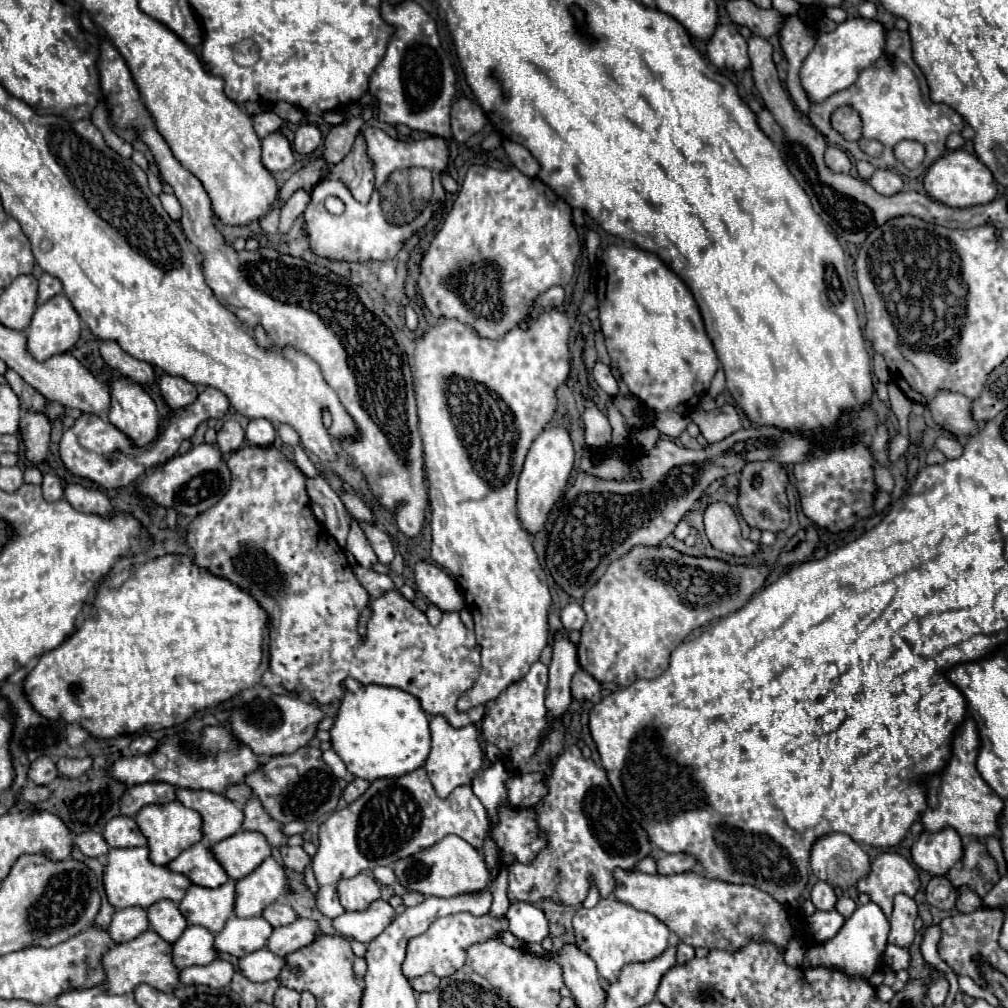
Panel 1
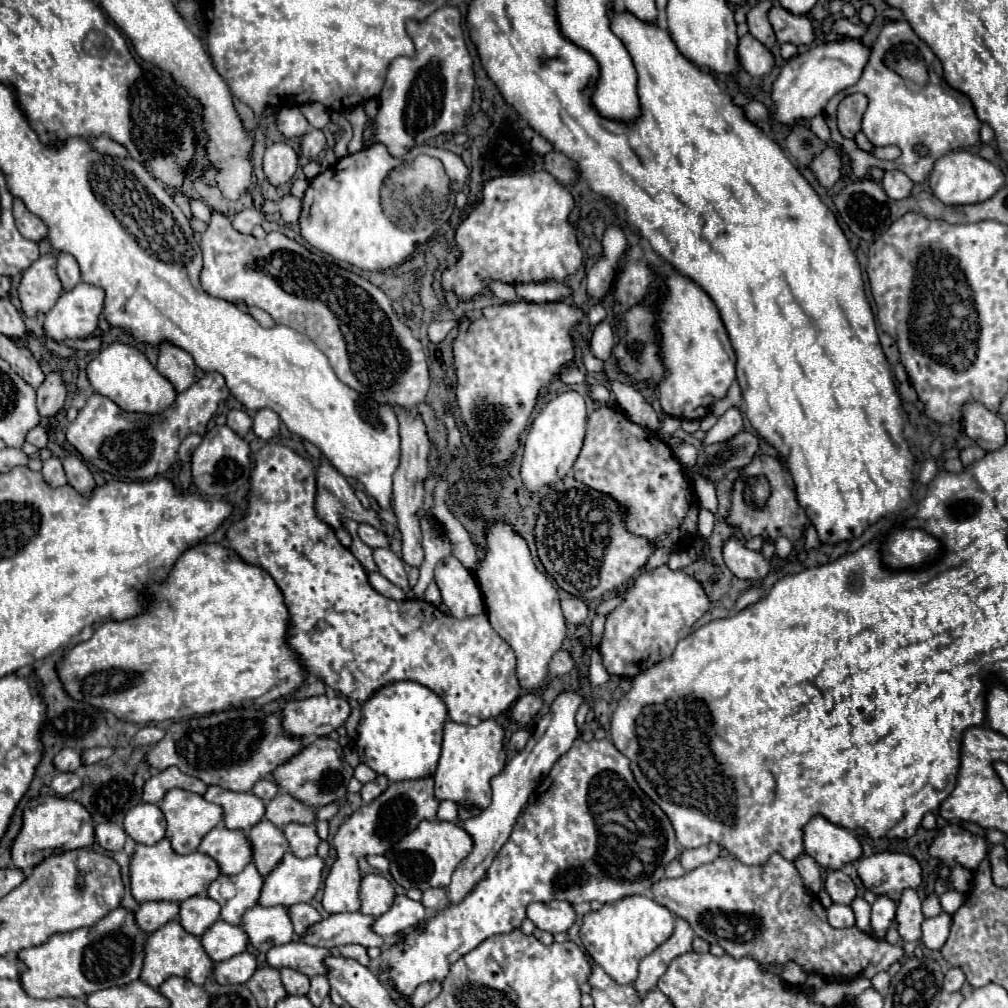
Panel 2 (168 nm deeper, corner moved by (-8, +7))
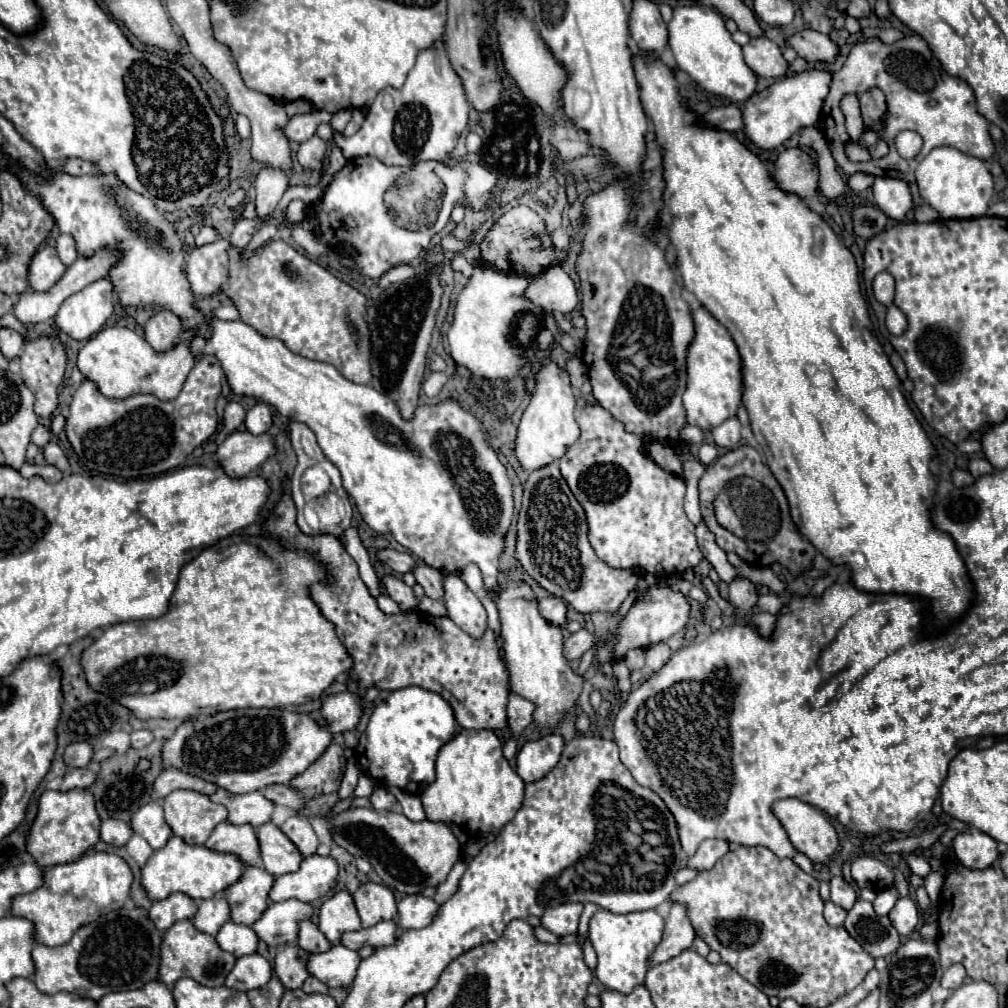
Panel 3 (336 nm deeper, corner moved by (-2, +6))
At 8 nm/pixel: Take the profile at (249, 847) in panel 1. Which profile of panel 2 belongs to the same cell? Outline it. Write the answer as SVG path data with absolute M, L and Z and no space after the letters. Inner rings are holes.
M261 820L259 824L255 824L247 832L247 838L253 850L251 862L257 866L261 876L267 876L277 866L281 856L289 850L283 832L277 826L273 826L269 820Z

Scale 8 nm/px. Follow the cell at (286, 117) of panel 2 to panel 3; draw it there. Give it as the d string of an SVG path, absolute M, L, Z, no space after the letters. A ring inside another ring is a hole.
M313 111L313 113L305 113L305 115L295 115L289 119L285 133L291 141L303 143L315 135L315 131L321 123L329 123L329 119L331 119L331 113L327 113L327 111Z

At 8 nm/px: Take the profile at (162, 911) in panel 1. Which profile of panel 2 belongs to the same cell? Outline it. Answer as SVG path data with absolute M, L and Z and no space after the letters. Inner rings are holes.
M191 896L179 904L179 924L185 932L201 936L215 920L219 920L219 904L209 896Z

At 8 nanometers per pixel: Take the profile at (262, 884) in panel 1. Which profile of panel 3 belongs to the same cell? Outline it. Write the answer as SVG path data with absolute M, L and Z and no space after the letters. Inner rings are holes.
M311 855L303 861L297 873L287 873L277 877L271 889L271 901L285 901L285 899L299 899L299 901L315 901L327 895L339 875L337 861L321 855Z

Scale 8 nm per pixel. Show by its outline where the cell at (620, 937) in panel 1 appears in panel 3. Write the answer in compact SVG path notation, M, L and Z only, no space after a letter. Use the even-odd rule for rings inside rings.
M599 909L591 919L589 939L599 957L595 975L601 981L601 985L605 989L619 993L631 993L637 985L641 985L645 981L645 973L651 963L651 953L661 943L661 935L663 935L663 919L653 909L627 915L617 915Z

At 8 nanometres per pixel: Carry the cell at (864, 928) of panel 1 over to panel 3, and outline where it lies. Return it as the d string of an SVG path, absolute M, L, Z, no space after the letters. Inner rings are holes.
M889 887L889 889L885 889L885 891L881 891L881 893L877 895L877 899L873 901L873 907L875 907L875 911L877 911L879 915L887 915L887 913L893 909L893 905L897 903L897 899L899 899L897 889L895 889L895 887Z

